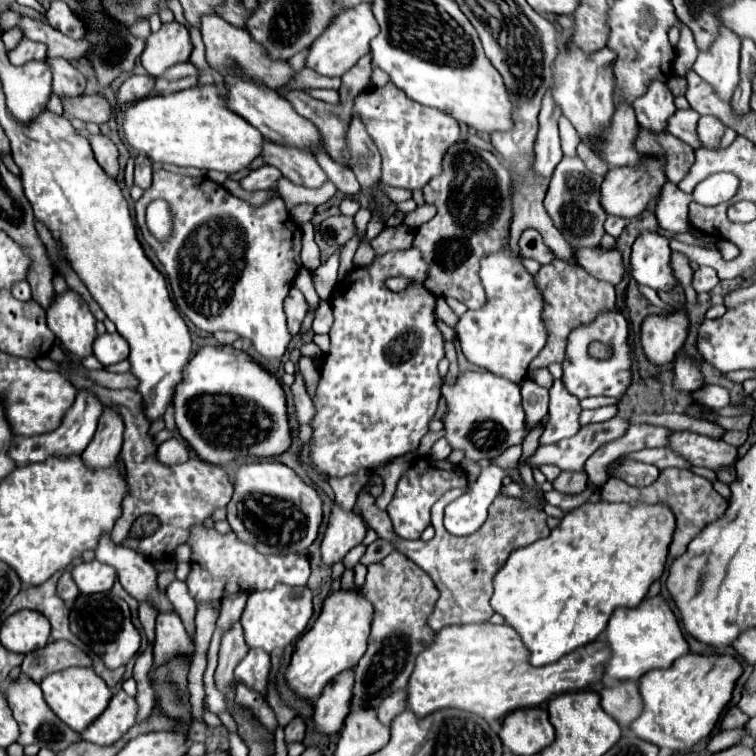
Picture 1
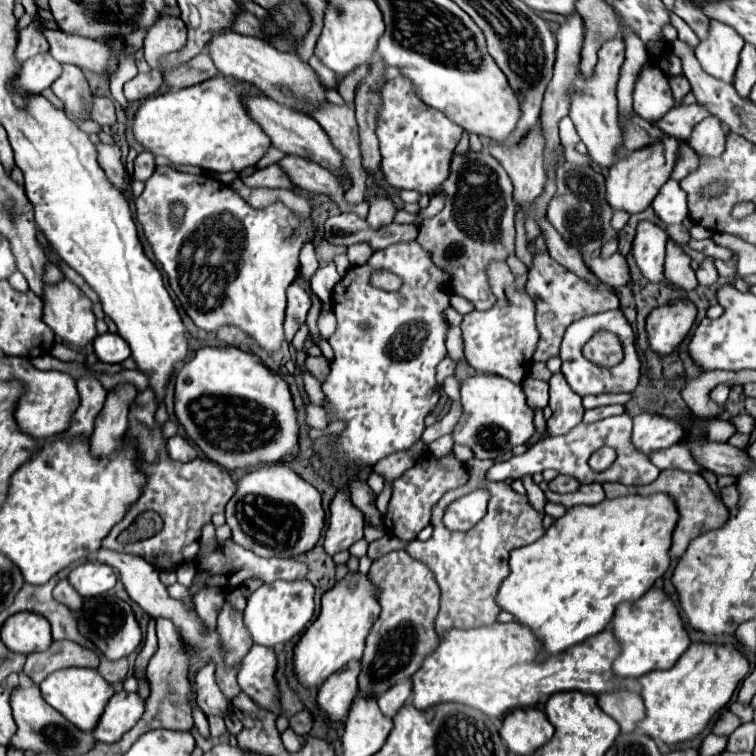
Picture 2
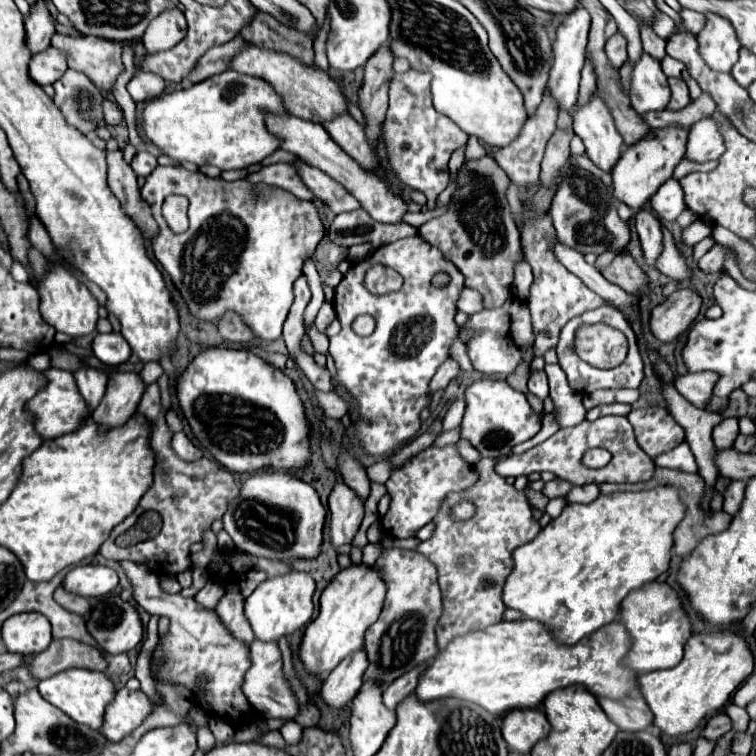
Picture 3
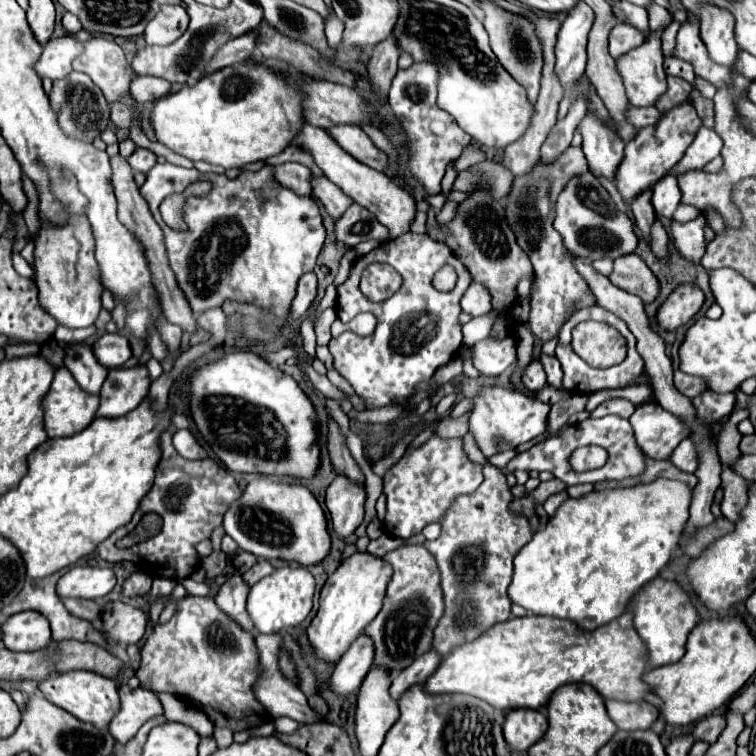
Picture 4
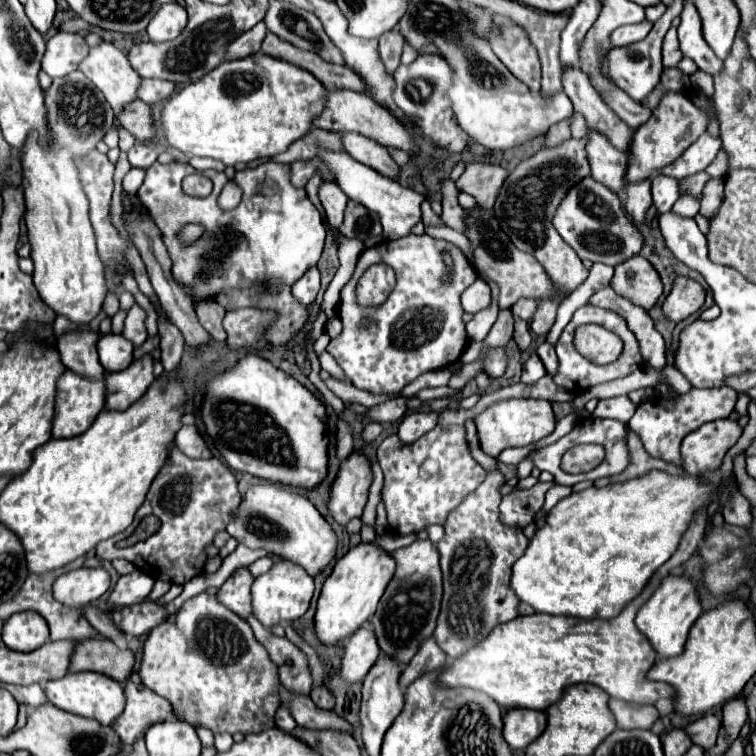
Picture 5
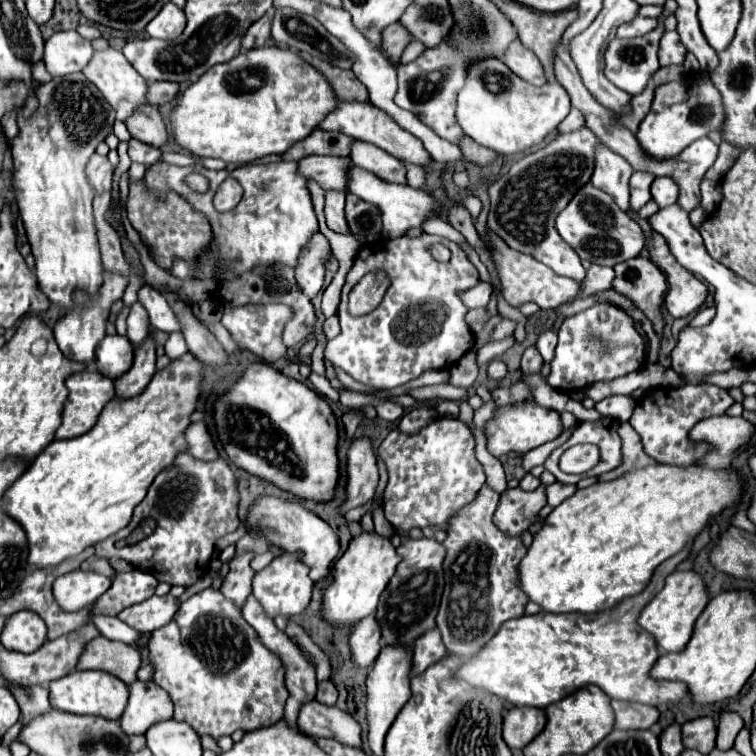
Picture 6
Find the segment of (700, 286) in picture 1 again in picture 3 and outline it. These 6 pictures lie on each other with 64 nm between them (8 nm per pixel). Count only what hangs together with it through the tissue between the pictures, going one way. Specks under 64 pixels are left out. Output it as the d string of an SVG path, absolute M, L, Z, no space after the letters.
M714 244L714 246L698 260L698 264L700 264L700 268L702 268L704 272L718 274L718 272L722 270L724 258L726 258L728 254L734 254L734 250L728 248L728 246L722 246L722 244Z

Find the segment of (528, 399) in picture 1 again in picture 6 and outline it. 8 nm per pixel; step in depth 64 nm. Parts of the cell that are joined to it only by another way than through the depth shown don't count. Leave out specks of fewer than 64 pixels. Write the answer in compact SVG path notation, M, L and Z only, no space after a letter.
M534 346L526 348L524 350L524 356L522 356L522 370L524 372L538 372L542 366L542 356L540 352L536 352Z

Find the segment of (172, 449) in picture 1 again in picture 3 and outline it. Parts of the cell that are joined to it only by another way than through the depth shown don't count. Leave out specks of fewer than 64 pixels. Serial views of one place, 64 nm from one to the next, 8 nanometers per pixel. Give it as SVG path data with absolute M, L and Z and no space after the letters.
M176 432L176 434L174 434L174 438L172 438L172 448L174 448L174 452L176 452L182 460L188 460L188 462L190 462L190 460L202 458L202 450L196 448L184 432Z

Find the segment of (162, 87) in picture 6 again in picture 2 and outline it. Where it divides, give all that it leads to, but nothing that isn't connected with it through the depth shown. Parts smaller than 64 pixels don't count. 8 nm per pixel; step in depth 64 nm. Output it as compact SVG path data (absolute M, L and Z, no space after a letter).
M140 72L138 76L134 76L130 82L126 82L124 86L124 94L130 102L138 102L138 100L146 100L150 96L154 96L160 86L162 86L162 74L160 72Z

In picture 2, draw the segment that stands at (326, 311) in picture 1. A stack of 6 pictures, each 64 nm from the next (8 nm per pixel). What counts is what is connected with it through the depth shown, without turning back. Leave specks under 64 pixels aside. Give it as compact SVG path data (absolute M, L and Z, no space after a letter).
M332 312L322 314L322 316L318 318L318 328L320 328L320 334L322 334L324 338L330 338L330 336L336 332L336 316L334 316Z

